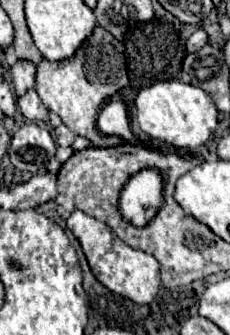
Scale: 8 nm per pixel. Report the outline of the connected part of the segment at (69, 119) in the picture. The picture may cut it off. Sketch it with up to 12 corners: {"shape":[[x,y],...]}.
{"shape":[[100,25],[66,61],[36,67],[36,93],[96,147],[106,97],[128,85],[124,45]]}

